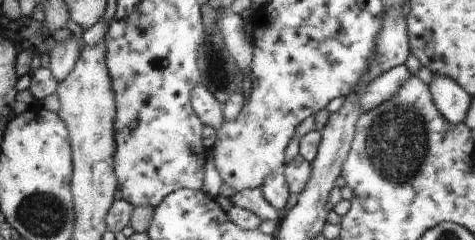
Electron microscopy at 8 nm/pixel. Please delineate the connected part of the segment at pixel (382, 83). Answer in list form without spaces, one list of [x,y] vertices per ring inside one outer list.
[[[405,64],[387,70],[385,73],[375,77],[367,84],[365,90],[360,91],[358,98],[364,113],[387,100],[393,99],[401,86],[412,76]]]

